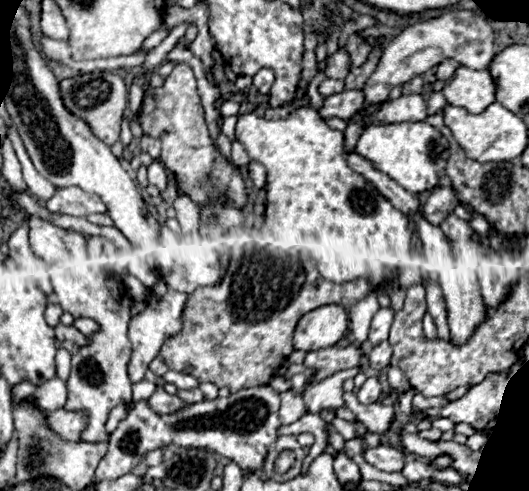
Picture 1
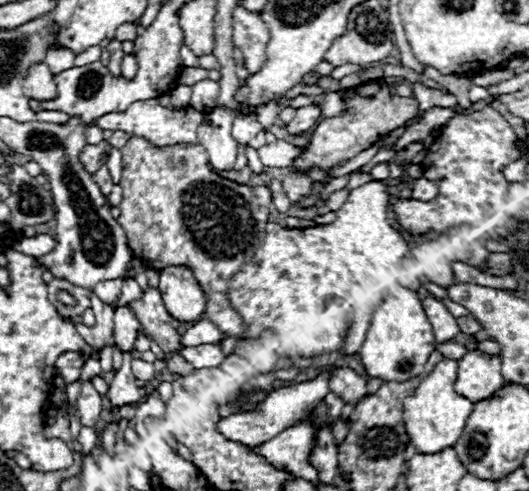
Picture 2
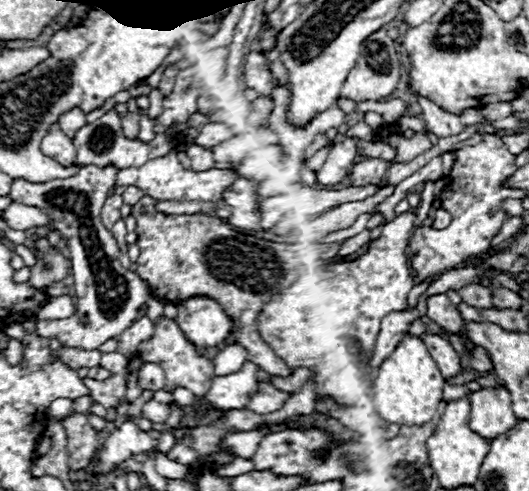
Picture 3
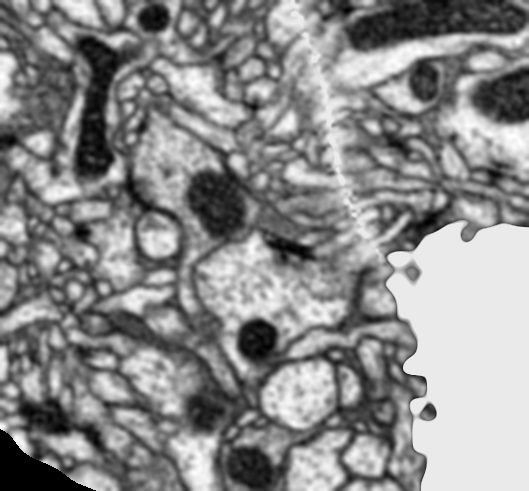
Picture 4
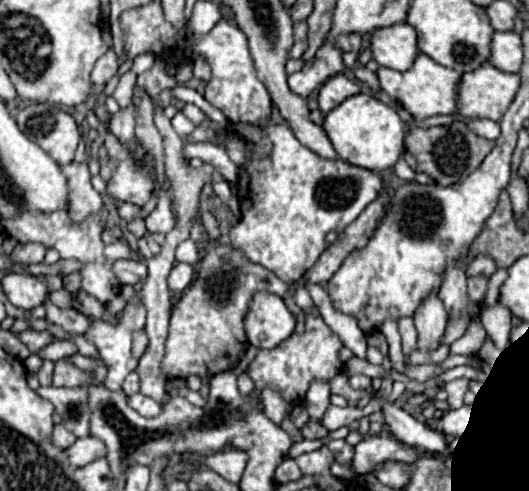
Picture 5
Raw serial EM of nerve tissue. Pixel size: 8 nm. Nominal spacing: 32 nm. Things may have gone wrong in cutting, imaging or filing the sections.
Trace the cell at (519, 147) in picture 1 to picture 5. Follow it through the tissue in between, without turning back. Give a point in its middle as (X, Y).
(426, 88)

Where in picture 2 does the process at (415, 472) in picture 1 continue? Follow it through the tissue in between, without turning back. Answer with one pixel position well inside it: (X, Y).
(88, 438)

